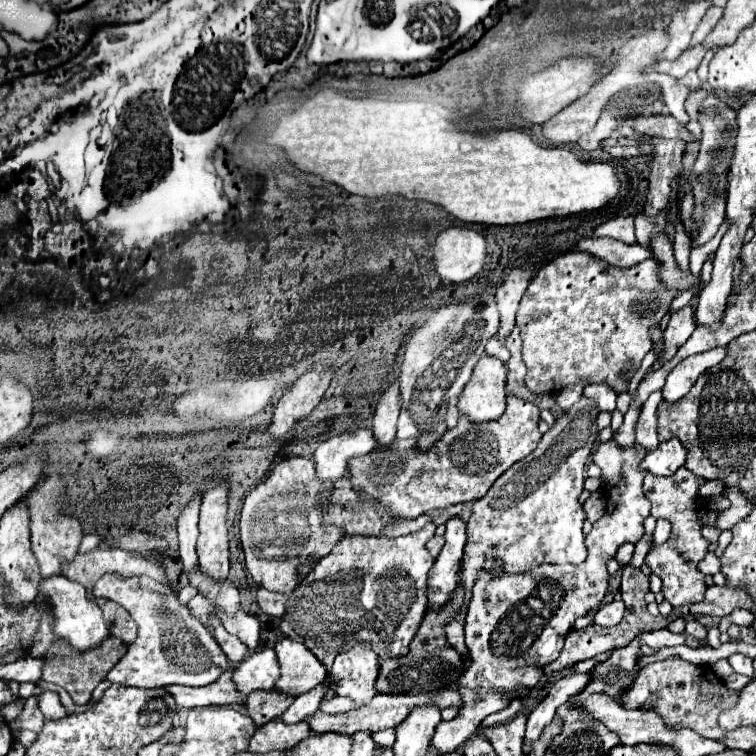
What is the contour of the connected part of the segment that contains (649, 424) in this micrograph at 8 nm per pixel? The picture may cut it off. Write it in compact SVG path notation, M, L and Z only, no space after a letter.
M654 391L644 407L642 407L642 415L638 417L638 427L636 427L636 445L644 447L646 453L650 453L650 449L656 449L658 445L658 435L656 435L656 407L662 401L662 393Z

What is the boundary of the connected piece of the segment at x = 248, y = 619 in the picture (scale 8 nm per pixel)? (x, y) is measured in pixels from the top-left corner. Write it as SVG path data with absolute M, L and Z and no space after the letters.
M238 607L238 611L228 617L224 611L220 613L220 621L224 623L226 631L236 635L246 647L250 649L258 649L260 647L260 621L248 613L244 613L242 607Z

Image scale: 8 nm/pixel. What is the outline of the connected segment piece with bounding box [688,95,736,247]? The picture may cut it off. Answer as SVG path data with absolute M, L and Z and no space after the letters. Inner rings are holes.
M708 95L702 105L698 107L698 123L702 125L702 139L700 139L700 151L698 157L694 161L694 167L688 175L688 179L692 181L692 195L696 195L696 209L692 213L692 219L696 221L696 233L690 235L692 239L692 247L700 247L706 241L710 241L716 231L720 229L722 221L726 219L726 197L720 197L720 193L716 193L716 177L722 177L730 171L730 163L732 163L732 153L734 153L734 145L736 145L736 111L728 109L728 105L724 105L722 101L718 101L716 95ZM708 107L716 107L720 109L720 117L704 117L704 109Z

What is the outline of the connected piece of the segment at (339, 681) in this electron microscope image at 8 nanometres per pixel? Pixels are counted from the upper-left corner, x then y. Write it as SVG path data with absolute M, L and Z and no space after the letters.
M368 643L354 645L348 653L340 653L328 671L328 679L334 683L334 693L340 697L350 697L356 707L370 703L376 693L376 677L376 653Z

